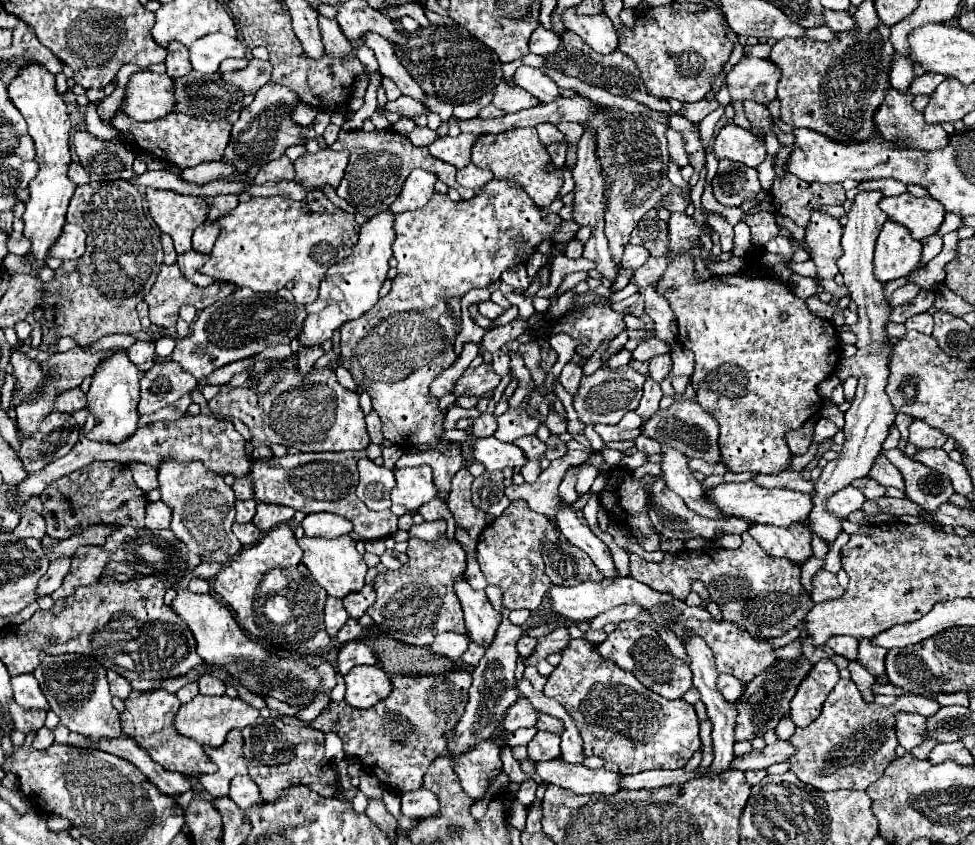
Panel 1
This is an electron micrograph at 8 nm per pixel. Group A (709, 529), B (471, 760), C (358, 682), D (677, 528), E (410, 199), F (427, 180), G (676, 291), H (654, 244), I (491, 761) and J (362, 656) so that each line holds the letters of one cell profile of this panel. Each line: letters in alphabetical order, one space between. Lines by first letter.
A D
B I
C
E F
G
H
J

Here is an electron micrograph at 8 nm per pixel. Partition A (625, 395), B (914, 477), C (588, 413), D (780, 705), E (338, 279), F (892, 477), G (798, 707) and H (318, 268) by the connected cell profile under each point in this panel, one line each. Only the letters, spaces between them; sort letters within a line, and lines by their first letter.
A C
B
D
E
F
G
H

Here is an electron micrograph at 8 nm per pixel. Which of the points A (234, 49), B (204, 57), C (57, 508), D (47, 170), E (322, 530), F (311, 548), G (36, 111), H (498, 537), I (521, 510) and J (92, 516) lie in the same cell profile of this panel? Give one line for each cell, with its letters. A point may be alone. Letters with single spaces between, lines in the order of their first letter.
A B
C J
D G
E
F
H I

